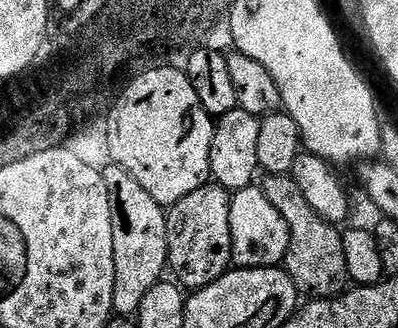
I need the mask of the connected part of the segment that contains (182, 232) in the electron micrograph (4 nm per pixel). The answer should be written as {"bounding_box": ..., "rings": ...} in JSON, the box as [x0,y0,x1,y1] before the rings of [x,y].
{"bounding_box":[167,184,233,291],"rings":[[[206,184],[195,188],[191,196],[183,196],[167,210],[167,248],[169,249],[168,269],[173,270],[172,277],[186,291],[201,290],[222,278],[233,266],[233,249],[231,248],[231,194],[216,184]]]}

